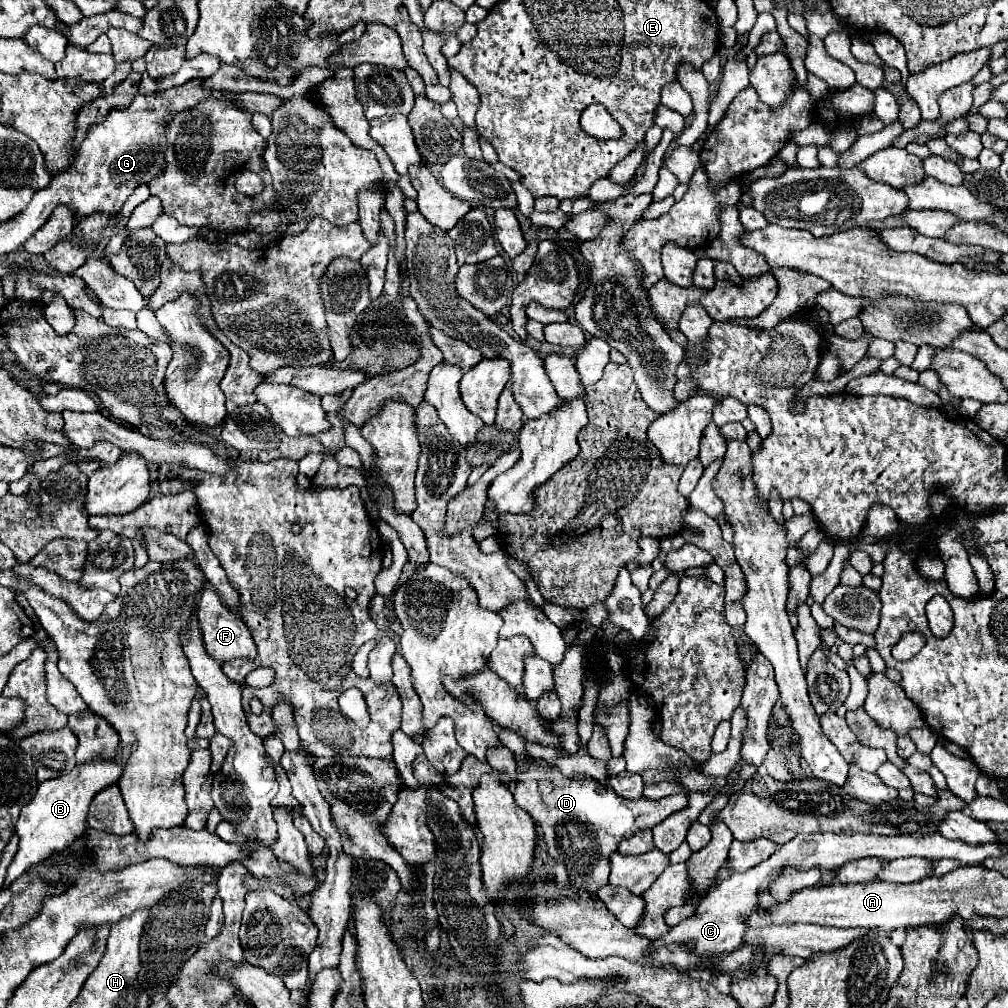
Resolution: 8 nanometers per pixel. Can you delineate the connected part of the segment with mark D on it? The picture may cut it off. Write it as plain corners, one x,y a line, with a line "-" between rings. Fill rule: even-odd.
493,722
493,730
499,742
515,754
519,754
519,782
513,792
519,808
531,814
545,834
545,844
553,860
559,860
567,866
569,880
573,886
583,886
585,890
595,890
607,884
609,862
607,858
617,850
623,838
631,838
641,828
653,828
663,822
667,816
687,808
687,792
669,794
659,802
641,798
639,802
627,802
619,798
609,786
599,786
597,782
571,782
563,778
555,768
547,766
541,760
527,760
525,746
513,730
-
533,784
537,784
541,798
533,798

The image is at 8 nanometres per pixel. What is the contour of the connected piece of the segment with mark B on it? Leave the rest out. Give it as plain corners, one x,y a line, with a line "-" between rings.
115,760
111,762
87,762
87,766
75,766
65,776
45,780
37,786
35,796
31,802
27,802
21,808
19,820
17,820
17,834
19,834
19,850
7,870
7,878
3,882
5,886
11,886
29,866
47,860
55,850
63,850
67,844
71,844
75,838
79,838
85,832
85,818
87,808
95,794
99,794
109,784
115,784
119,780
119,764

